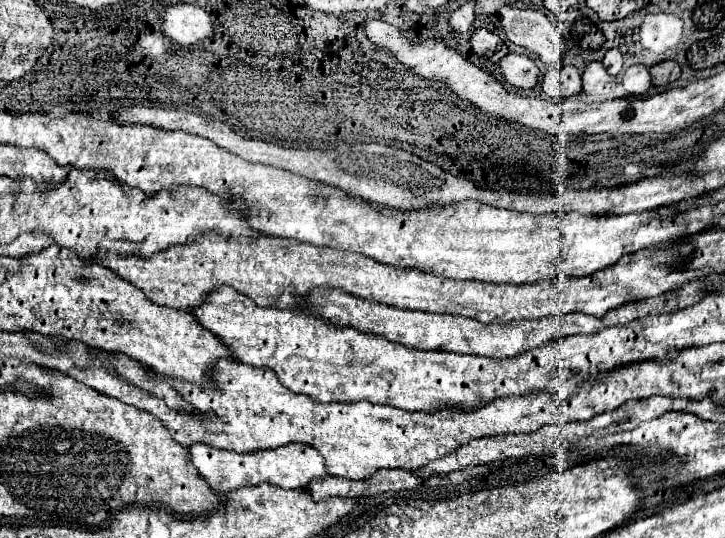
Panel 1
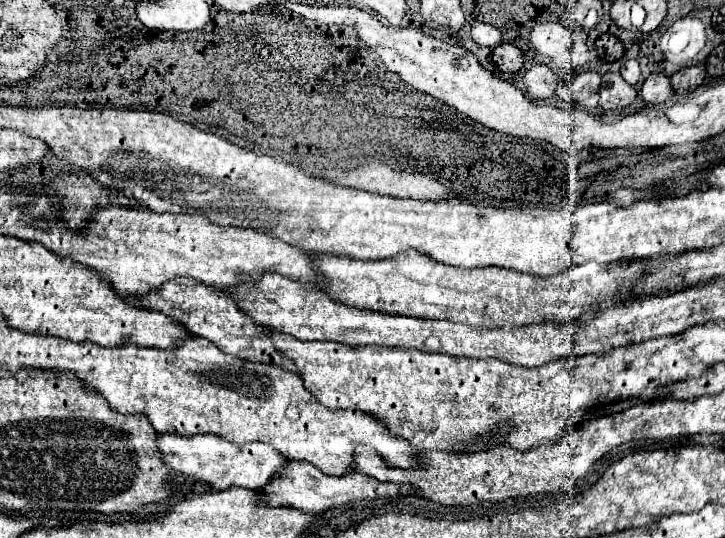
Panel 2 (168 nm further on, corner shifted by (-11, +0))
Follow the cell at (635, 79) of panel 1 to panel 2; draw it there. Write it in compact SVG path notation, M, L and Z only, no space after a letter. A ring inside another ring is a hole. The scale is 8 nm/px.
M651 74L643 86L641 86L641 98L649 104L659 104L665 102L673 96L671 92L671 82L665 74Z

